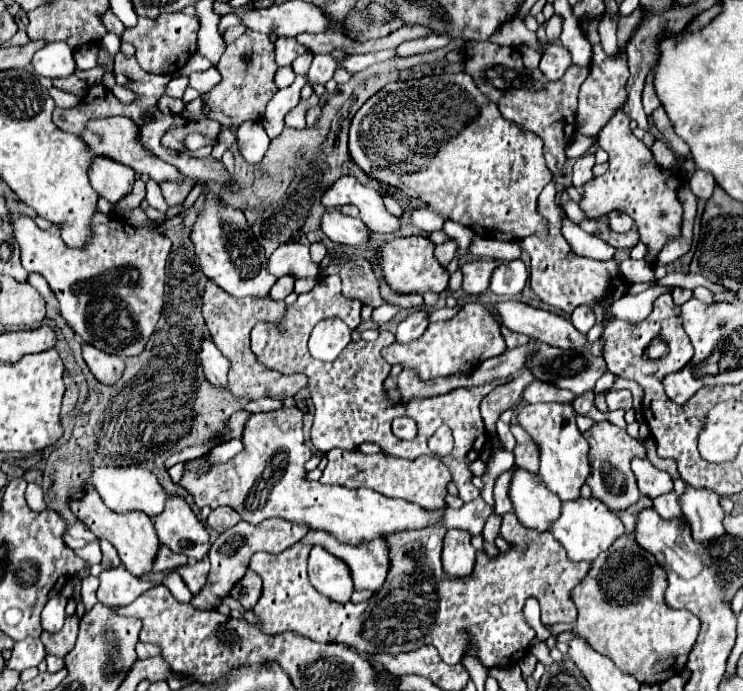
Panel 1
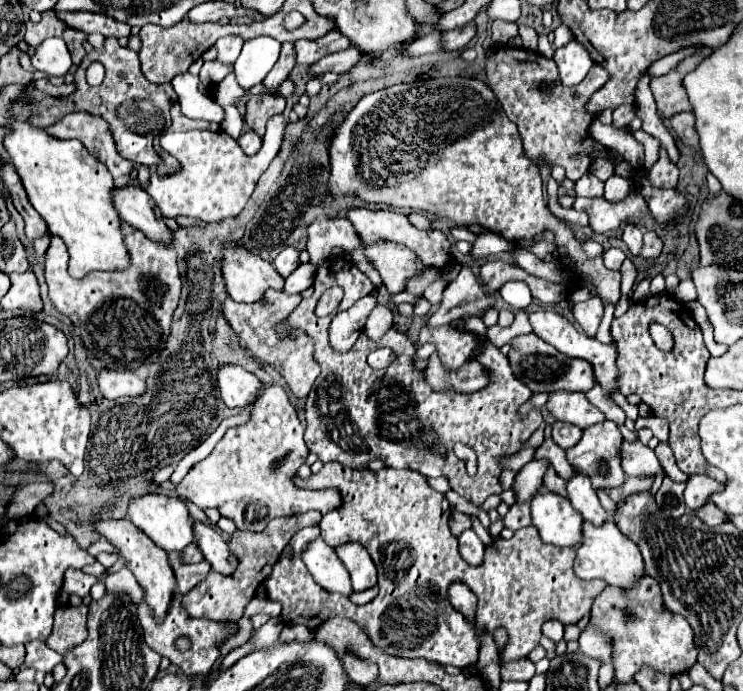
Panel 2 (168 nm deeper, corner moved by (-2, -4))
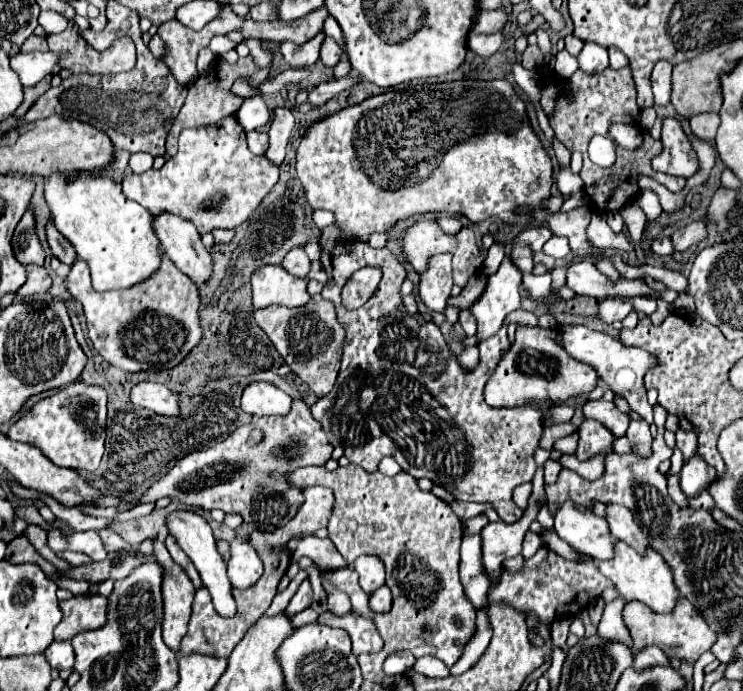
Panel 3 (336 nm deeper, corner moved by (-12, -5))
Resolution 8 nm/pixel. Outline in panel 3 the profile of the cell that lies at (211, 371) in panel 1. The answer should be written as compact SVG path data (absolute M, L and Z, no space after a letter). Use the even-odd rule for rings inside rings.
M250 382L242 392L242 410L254 416L288 414L292 398L270 382Z

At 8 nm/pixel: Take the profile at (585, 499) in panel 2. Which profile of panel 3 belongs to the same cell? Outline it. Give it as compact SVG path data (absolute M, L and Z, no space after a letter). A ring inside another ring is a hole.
M606 504L606 522L608 522L614 538L628 542L640 554L644 554L644 548L648 546L648 536L642 534L642 528L634 522L634 516L628 508L616 506L616 504Z

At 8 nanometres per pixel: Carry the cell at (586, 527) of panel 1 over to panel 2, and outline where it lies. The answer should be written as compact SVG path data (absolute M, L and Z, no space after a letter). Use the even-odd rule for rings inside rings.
M586 521L584 525L584 543L578 547L578 555L574 561L574 573L580 579L604 579L608 585L618 585L622 589L632 589L644 575L644 561L640 555L638 545L628 539L614 521L608 521L602 527L590 525Z

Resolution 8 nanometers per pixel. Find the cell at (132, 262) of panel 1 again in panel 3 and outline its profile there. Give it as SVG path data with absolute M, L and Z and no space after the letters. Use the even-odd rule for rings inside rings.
M162 254L160 270L138 282L128 290L96 292L90 284L90 270L84 260L76 260L70 266L66 278L70 296L82 304L88 336L96 352L112 366L126 372L154 372L172 368L188 356L188 352L200 342L200 320L198 320L198 288L190 278L180 272L168 256Z

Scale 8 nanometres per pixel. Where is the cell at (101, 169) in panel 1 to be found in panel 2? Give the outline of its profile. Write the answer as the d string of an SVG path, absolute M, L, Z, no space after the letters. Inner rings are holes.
M128 185L114 191L114 203L120 217L130 223L132 227L140 229L146 237L156 243L172 245L174 231L164 223L162 211L158 209L156 201L140 187ZM158 211L158 215L156 215Z

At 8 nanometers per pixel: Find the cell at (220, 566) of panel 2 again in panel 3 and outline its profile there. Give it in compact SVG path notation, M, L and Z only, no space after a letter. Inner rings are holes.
M234 540L230 546L230 560L228 560L228 578L236 588L252 586L262 574L262 560L258 558L256 550L248 542Z

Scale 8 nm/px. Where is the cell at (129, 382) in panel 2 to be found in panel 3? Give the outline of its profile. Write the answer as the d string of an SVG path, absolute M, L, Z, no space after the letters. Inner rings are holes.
M138 382L132 386L130 402L164 416L178 416L178 400L170 388L158 382Z

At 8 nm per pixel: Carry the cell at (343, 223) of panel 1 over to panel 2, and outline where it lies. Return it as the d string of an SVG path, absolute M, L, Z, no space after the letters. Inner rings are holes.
M364 243L364 251L368 259L374 263L374 267L380 271L382 281L390 293L406 291L406 281L426 271L426 265L422 263L422 259L404 245L394 245L394 243L366 245Z

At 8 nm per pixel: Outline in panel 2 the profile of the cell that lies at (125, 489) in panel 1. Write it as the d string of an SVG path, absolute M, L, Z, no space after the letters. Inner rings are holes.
M146 495L130 501L128 507L128 519L140 527L156 545L160 545L168 553L184 553L184 547L188 547L194 541L192 533L192 519L188 513L188 507L184 501L166 497L166 495Z

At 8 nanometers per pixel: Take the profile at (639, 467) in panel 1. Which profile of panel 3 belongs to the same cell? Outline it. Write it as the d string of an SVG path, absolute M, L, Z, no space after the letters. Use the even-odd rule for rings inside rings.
M632 420L628 426L626 438L632 444L632 454L636 454L640 458L648 458L652 454L652 434L644 420L640 420L640 422Z

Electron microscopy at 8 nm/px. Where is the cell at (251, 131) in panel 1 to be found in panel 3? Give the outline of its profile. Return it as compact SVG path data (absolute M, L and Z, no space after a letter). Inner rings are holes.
M252 130L246 134L248 136L248 148L254 152L254 154L264 154L266 148L268 148L268 134L266 132L260 132L260 130Z

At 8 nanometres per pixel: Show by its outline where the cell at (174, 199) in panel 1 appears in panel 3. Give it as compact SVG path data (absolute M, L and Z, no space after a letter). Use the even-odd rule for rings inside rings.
M240 58L236 64L228 66L228 64L214 64L210 74L206 78L198 78L198 82L194 82L192 86L188 86L188 96L184 100L184 106L180 110L180 114L176 116L170 132L168 132L168 140L166 140L166 154L174 156L176 154L176 142L172 140L172 136L178 136L182 130L186 128L196 128L196 126L210 126L216 124L220 120L224 120L226 116L232 116L244 102L244 98L232 94L232 82L236 82L236 78L250 78L252 86L257 87L269 77L267 70L260 70L254 66L252 58Z

